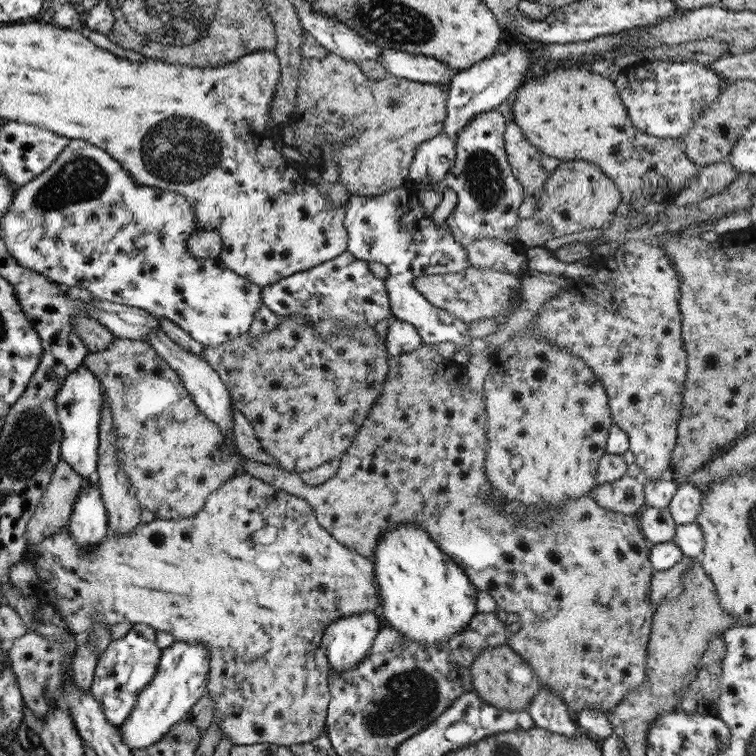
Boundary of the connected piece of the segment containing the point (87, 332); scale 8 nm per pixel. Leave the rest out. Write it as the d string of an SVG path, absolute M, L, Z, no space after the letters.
M69 316L69 326L73 327L79 341L83 341L91 353L105 350L115 339L113 333L95 319Z

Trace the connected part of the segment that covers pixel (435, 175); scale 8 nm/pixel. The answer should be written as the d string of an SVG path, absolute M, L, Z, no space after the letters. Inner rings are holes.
M444 134L422 142L411 160L408 183L415 182L423 189L427 183L443 180L445 174L453 168L455 154L455 143Z

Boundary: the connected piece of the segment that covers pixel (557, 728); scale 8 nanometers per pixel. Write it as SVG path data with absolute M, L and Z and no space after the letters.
M542 685L533 696L533 700L527 706L527 713L537 728L543 728L547 732L555 732L573 738L577 728L574 725L573 717L567 712L565 704L561 702L561 696Z

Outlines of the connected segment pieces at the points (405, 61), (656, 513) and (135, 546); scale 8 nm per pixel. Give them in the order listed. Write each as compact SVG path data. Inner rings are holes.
M381 49L380 64L387 74L412 81L447 86L450 72L447 66L435 58L409 54L393 49Z
M644 507L638 519L641 534L649 544L671 541L675 532L675 521L665 509Z
M242 472L221 483L215 491L209 493L204 506L193 516L180 519L159 519L154 518L147 524L137 524L133 532L127 536L105 534L105 540L101 544L95 544L95 548L81 552L77 550L77 544L71 538L71 532L67 526L61 526L54 534L42 539L33 547L28 547L30 557L35 563L35 575L37 575L37 587L34 592L37 596L47 595L53 603L57 613L67 623L69 633L80 637L80 634L89 631L95 623L113 625L127 620L132 624L147 624L153 630L171 634L175 641L186 644L204 645L209 652L209 674L205 683L205 694L211 696L215 702L215 716L219 715L219 732L221 739L229 738L233 745L250 745L269 743L284 747L291 744L303 744L315 740L325 724L327 706L329 702L329 689L327 688L328 660L321 646L323 630L335 622L341 616L373 612L379 604L376 584L373 578L372 560L345 548L339 544L324 528L321 528L316 521L315 515L305 500L297 498L283 490L273 488L271 484L265 484L259 478L253 478ZM261 528L275 528L275 538L269 544L256 544L251 541L251 534Z

